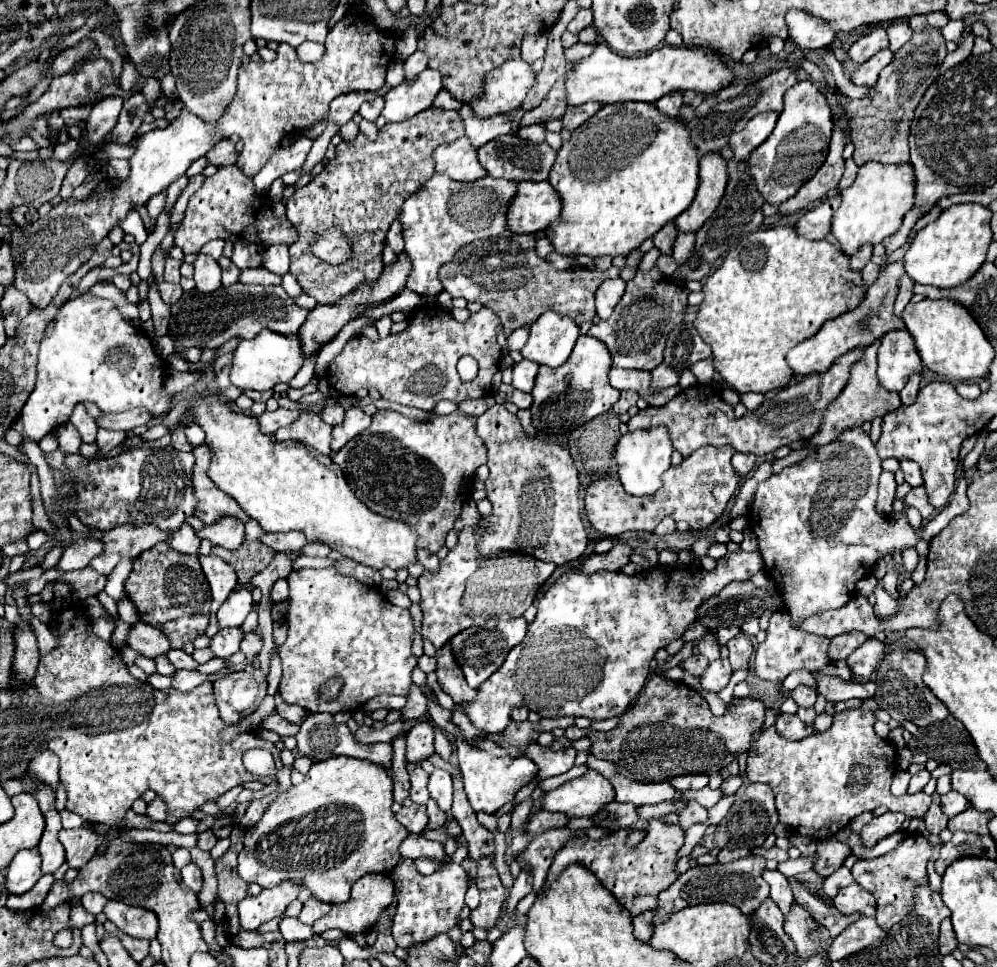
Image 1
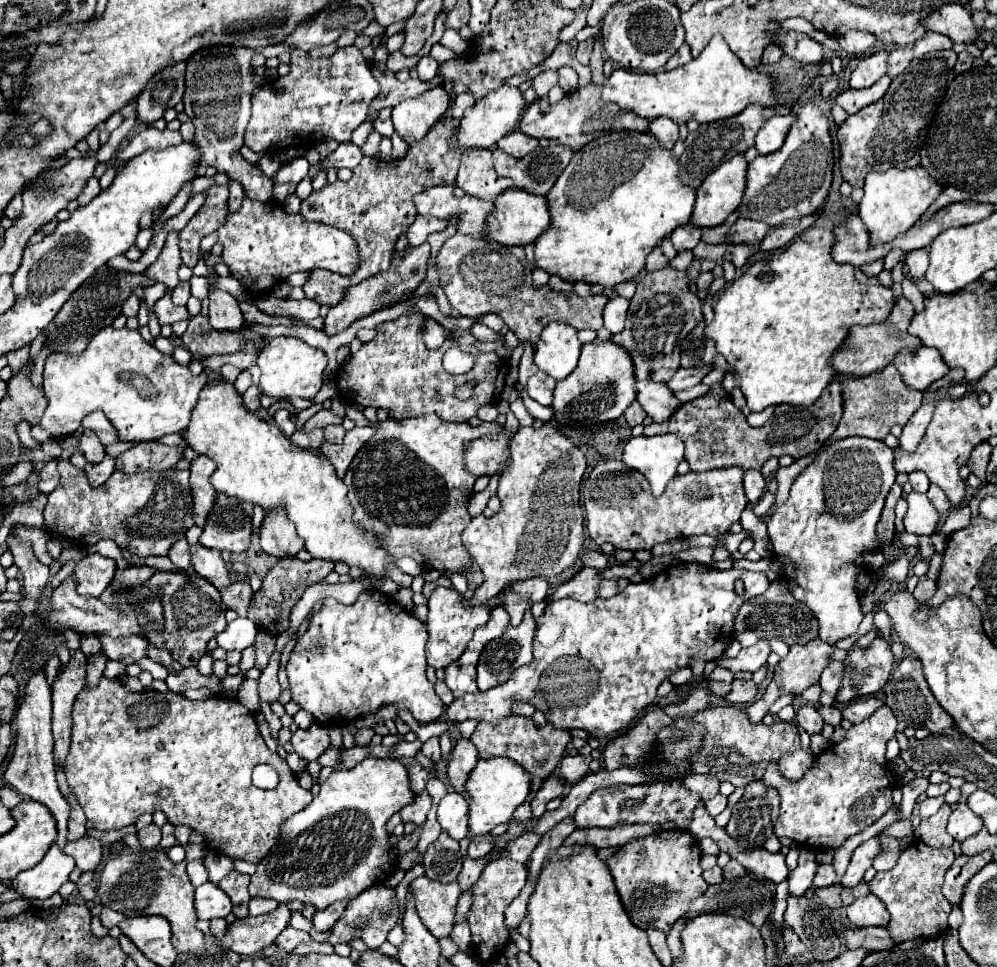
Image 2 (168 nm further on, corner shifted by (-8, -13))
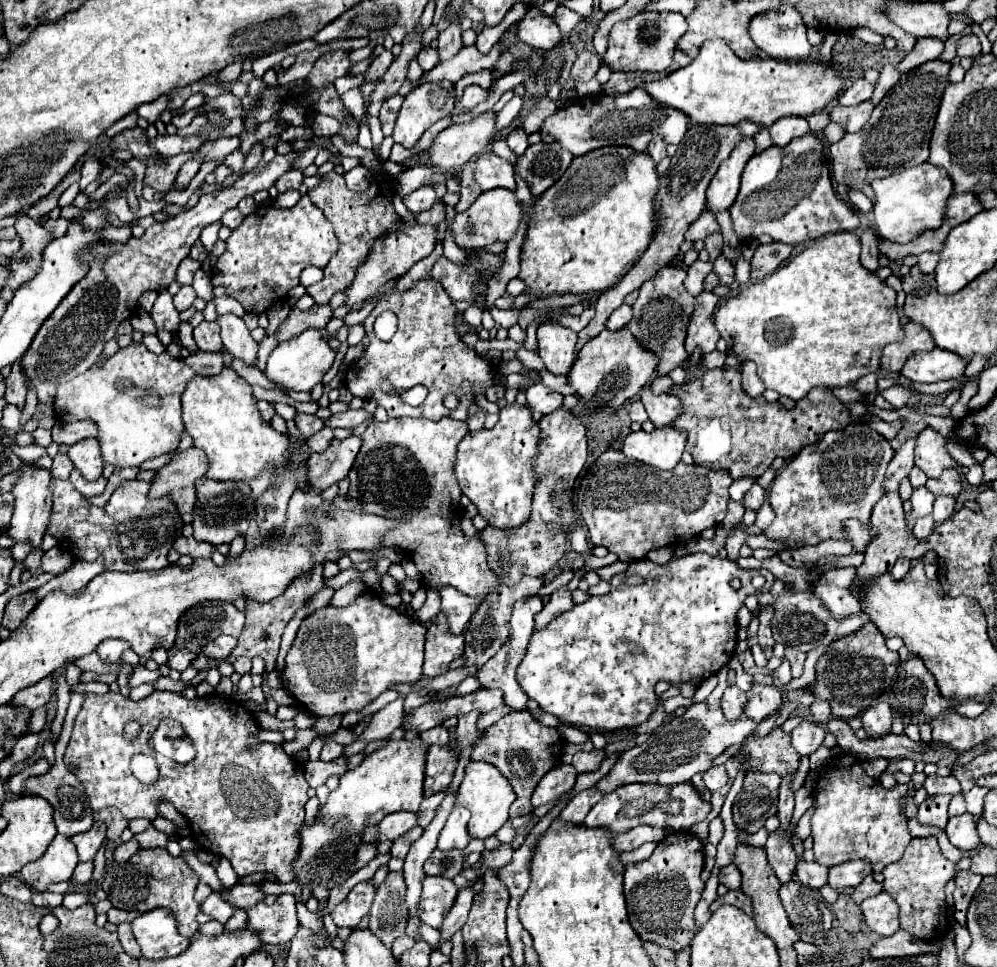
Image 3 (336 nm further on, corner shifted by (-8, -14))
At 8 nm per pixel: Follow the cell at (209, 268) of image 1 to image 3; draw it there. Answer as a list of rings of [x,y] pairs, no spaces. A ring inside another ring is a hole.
[[[234,314],[218,316],[218,324],[222,328],[222,342],[224,348],[234,356],[240,358],[246,366],[254,366],[258,358],[258,342],[250,336],[244,320]]]

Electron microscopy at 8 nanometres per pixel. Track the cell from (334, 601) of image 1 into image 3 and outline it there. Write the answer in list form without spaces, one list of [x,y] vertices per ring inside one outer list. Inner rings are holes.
[[[362,594],[356,598],[356,602],[344,608],[322,608],[300,624],[294,644],[286,654],[282,684],[300,704],[306,706],[308,712],[316,716],[334,716],[352,710],[358,712],[364,706],[368,706],[374,698],[378,698],[390,684],[412,684],[422,676],[424,636],[426,628],[418,624],[414,618],[382,604],[382,600],[376,594]]]

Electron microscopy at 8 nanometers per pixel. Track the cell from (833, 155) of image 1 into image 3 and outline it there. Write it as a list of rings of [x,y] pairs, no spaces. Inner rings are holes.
[[[774,242],[774,244],[760,244],[750,260],[752,264],[752,282],[760,282],[762,278],[766,278],[768,274],[776,272],[792,254],[792,246],[788,244],[780,244],[780,242]]]

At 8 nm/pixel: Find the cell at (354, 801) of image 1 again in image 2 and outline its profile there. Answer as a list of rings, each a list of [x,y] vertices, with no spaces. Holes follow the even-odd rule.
[[[370,757],[352,769],[334,771],[312,803],[280,825],[286,835],[256,865],[250,895],[278,903],[302,901],[324,911],[334,901],[352,901],[368,887],[388,881],[398,869],[398,849],[390,843],[386,823],[412,797],[398,759]]]

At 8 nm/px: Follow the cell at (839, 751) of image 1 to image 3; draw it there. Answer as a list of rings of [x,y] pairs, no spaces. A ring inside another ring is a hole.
[[[840,756],[830,766],[826,766],[816,784],[816,812],[812,816],[812,838],[814,838],[814,860],[824,866],[836,866],[848,860],[868,860],[874,872],[882,872],[884,866],[902,858],[912,836],[908,832],[908,820],[902,816],[902,798],[906,796],[906,786],[882,788],[878,780],[870,778],[854,756]]]

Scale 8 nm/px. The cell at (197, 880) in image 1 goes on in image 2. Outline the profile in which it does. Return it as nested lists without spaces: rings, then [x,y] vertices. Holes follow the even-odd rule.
[[[204,883],[196,887],[196,911],[198,919],[210,921],[216,917],[226,917],[232,911],[232,903],[220,887],[214,883]]]

